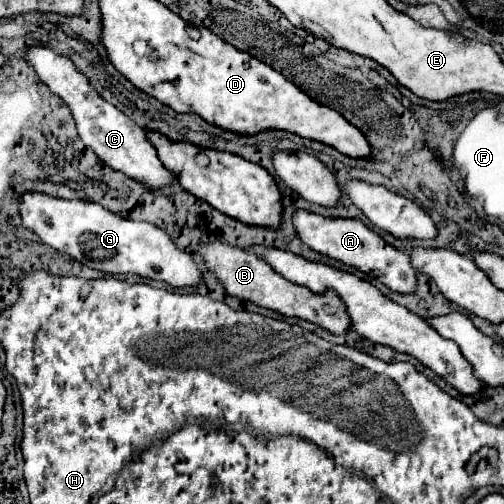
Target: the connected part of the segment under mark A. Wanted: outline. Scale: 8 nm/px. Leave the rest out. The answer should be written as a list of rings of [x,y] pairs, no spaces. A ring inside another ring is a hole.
[[[297,210],[293,216],[295,230],[299,238],[313,248],[315,252],[329,256],[333,260],[339,260],[347,266],[353,266],[371,278],[377,278],[385,284],[389,284],[389,290],[399,294],[413,294],[417,292],[417,272],[411,266],[411,258],[403,254],[401,250],[389,246],[379,234],[369,230],[361,220],[345,220],[345,218],[323,218],[319,214]]]

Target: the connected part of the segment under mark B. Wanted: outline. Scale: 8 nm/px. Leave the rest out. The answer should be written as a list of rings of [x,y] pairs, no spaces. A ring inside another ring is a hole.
[[[219,240],[205,244],[203,248],[199,248],[199,252],[203,252],[203,258],[205,258],[209,270],[223,282],[223,286],[227,288],[229,294],[239,296],[243,300],[251,300],[251,302],[259,304],[261,308],[275,310],[281,316],[303,318],[307,322],[321,326],[323,330],[327,330],[335,336],[347,334],[351,330],[351,320],[347,316],[345,304],[339,300],[339,296],[335,296],[335,292],[315,294],[309,288],[303,288],[299,284],[291,284],[283,276],[279,276],[265,260],[259,260],[259,256],[249,254],[249,252],[235,248],[235,246],[223,244]]]

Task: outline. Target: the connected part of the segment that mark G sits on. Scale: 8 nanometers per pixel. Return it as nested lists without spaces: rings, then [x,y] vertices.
[[[25,194],[21,200],[23,226],[33,230],[45,244],[69,254],[89,268],[107,274],[139,274],[143,278],[161,280],[171,286],[199,286],[203,284],[203,272],[195,264],[193,256],[175,246],[159,226],[151,222],[131,222],[113,212],[107,212],[97,202],[87,200],[63,200],[45,194]]]

